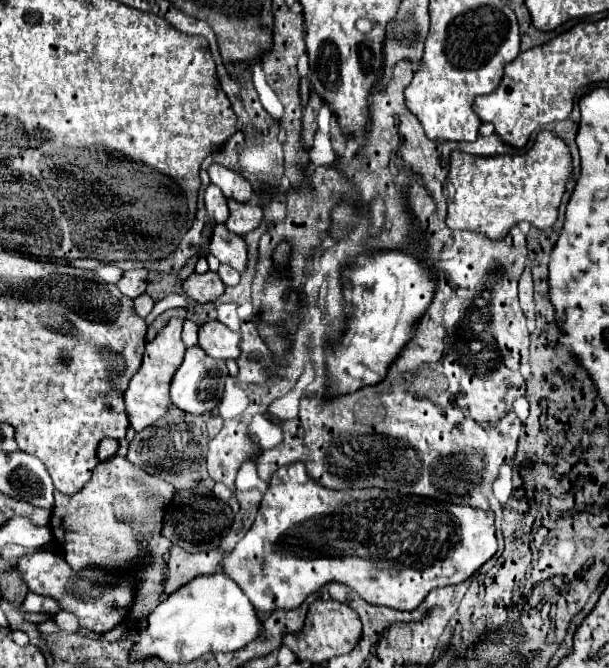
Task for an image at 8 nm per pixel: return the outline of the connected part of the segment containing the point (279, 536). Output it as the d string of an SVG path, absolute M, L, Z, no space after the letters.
M294 462L272 474L252 528L236 548L224 556L220 570L244 590L258 612L298 608L312 592L328 582L346 584L376 606L414 610L430 590L464 582L494 554L496 536L492 510L426 496L402 496L382 488L332 490L310 478L304 462Z

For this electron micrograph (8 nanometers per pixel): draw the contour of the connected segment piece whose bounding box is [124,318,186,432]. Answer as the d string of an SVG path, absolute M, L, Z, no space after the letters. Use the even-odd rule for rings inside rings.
M172 318L160 332L158 336L146 344L146 352L144 352L144 358L142 358L142 364L138 368L138 372L132 376L130 384L128 384L128 390L124 394L124 402L126 402L126 416L128 416L128 422L130 426L140 432L144 430L146 426L152 426L158 418L162 418L172 400L170 400L170 382L176 374L176 370L180 368L182 360L184 360L184 342L180 338L180 332L182 332L182 320L180 318Z

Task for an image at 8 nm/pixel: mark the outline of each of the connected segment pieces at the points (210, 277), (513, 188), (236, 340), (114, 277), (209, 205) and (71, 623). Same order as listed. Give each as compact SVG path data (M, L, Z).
M206 272L206 274L190 274L184 282L182 282L182 288L184 288L184 294L200 304L204 302L216 302L226 286L224 282L220 280L220 276L216 272Z
M540 132L532 150L516 156L472 156L452 152L450 172L444 182L448 204L446 224L452 230L472 230L492 240L506 238L510 228L522 220L544 230L558 218L558 206L572 172L572 156L562 138Z
M210 320L200 326L200 346L212 358L228 360L240 356L240 332L232 332L218 320Z
M108 264L108 266L98 268L98 270L96 270L96 274L98 274L102 280L106 280L106 282L116 284L116 282L120 280L120 276L122 276L122 270L118 270L114 264Z
M210 184L206 194L204 194L204 204L206 204L206 212L210 216L210 220L214 220L216 224L224 224L228 220L228 206L226 206L226 198L222 196L220 188Z
M62 610L56 612L54 622L56 622L56 626L58 626L60 630L64 630L64 632L78 632L78 630L80 630L78 620L74 620L74 616L70 616L68 612L62 612Z

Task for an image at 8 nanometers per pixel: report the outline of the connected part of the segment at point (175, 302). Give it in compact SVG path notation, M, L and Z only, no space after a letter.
M171 293L164 300L158 301L158 304L154 306L154 310L150 312L150 316L146 316L146 324L150 326L160 314L172 308L185 308L187 305L187 298L181 294Z

